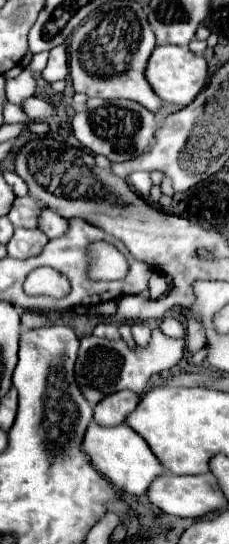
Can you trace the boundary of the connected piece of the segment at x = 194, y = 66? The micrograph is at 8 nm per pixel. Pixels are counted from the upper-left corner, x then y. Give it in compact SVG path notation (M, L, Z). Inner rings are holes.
M164 45L164 47L154 49L152 59L148 61L146 73L148 73L148 83L152 83L152 89L156 91L156 95L160 95L162 101L186 107L206 87L208 63L206 63L204 57L192 53L190 49L176 47L176 45Z

